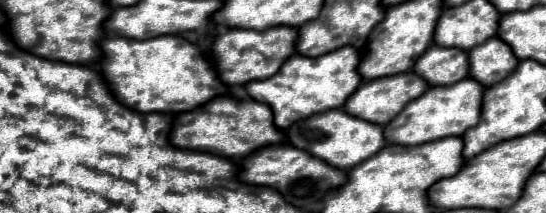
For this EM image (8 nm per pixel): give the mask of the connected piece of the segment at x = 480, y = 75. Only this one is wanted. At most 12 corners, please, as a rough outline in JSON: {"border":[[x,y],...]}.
{"border":[[495,36],[469,50],[469,76],[489,88],[517,68]]}

